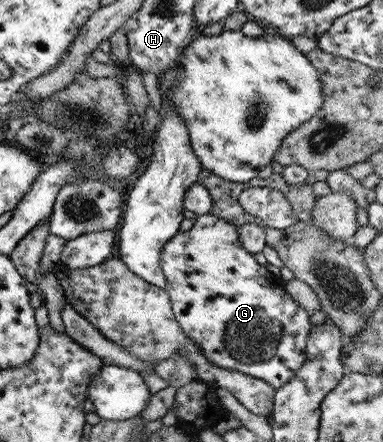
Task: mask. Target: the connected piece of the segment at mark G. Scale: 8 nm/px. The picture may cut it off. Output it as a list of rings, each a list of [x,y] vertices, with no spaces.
[[[204,214],[197,216],[194,223],[187,231],[178,230],[160,250],[160,267],[165,277],[165,285],[163,290],[169,297],[171,310],[174,313],[174,320],[180,326],[184,335],[187,335],[195,347],[201,351],[201,354],[213,365],[221,367],[222,369],[229,369],[230,371],[237,371],[238,373],[245,373],[250,377],[261,379],[272,386],[274,391],[281,385],[284,385],[289,379],[294,377],[298,368],[302,365],[305,356],[305,341],[310,331],[311,324],[309,323],[308,312],[300,307],[291,295],[287,295],[283,282],[279,278],[269,273],[264,266],[261,266],[255,259],[253,254],[241,246],[237,236],[237,227],[228,220],[222,219],[215,215]]]

